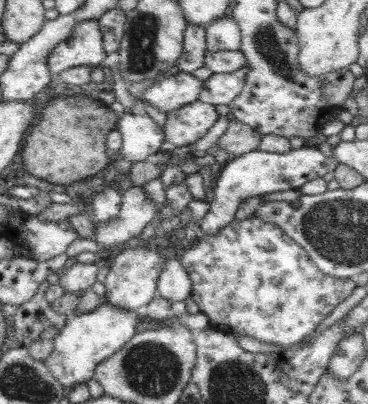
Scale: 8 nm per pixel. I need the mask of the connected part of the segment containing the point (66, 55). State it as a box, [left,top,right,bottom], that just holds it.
[45,19,105,79]

